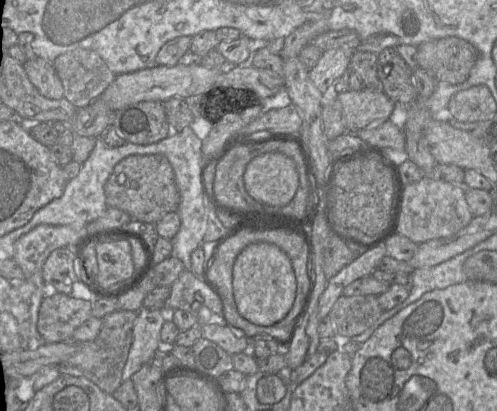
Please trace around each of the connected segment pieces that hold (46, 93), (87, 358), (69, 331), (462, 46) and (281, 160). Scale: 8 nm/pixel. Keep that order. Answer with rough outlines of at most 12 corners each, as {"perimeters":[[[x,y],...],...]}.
{"perimeters":[[[52,63],[25,64],[30,82],[45,98],[64,97]],[[137,312],[104,316],[97,337],[57,365],[112,394],[132,345]],[[47,289],[37,330],[71,341],[92,302]],[[449,36],[417,46],[418,65],[437,82],[460,84],[478,59]],[[269,152],[248,163],[243,181],[260,204],[285,206],[299,173]]]}

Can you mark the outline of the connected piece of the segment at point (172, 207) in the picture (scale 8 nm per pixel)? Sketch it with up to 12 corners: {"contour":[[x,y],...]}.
{"contour":[[161,154],[130,155],[104,185],[107,207],[155,224],[180,193]]}

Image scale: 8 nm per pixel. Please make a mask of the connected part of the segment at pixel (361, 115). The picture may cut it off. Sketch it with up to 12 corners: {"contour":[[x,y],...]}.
{"contour":[[379,87],[336,94],[346,131],[388,120],[395,106]]}

